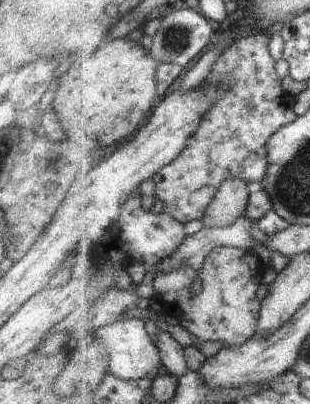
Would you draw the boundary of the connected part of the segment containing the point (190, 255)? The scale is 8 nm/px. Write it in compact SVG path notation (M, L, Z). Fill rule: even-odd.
M244 215L229 227L204 226L195 235L187 237L169 259L154 268L156 275L178 271L183 265L192 266L200 272L209 254L220 247L243 248L254 252L257 241L250 236L252 225L257 226L257 223Z

